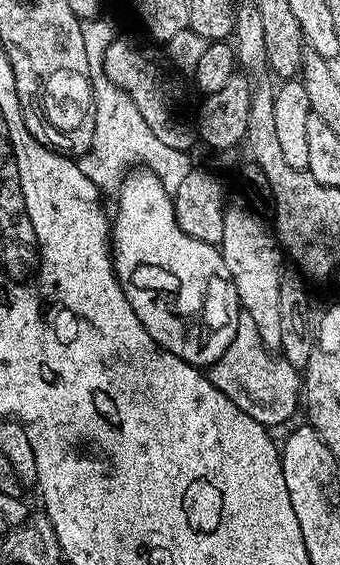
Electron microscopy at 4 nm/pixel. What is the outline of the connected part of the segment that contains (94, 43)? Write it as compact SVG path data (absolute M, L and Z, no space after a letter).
M104 17L87 18L82 21L81 35L88 54L90 77L93 79L96 131L92 147L77 158L80 171L84 171L84 175L88 175L92 183L96 183L99 191L106 189L118 191L121 190L122 178L126 176L128 166L138 162L152 170L160 179L160 183L164 183L167 191L178 189L180 183L184 183L184 175L192 168L192 162L186 158L187 154L171 143L160 143L160 139L156 139L152 127L148 127L136 103L130 98L130 94L125 93L119 85L111 85L105 73L104 61L107 49L118 37L113 23L104 20Z

